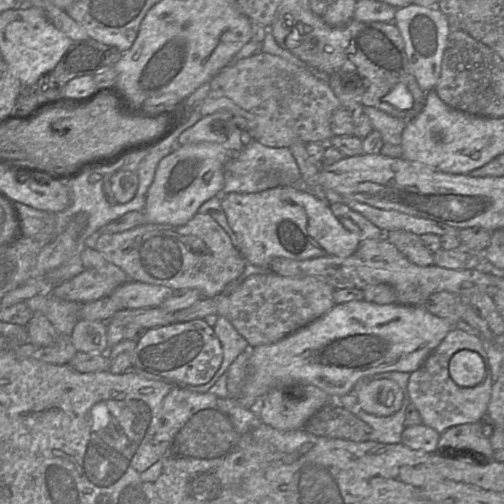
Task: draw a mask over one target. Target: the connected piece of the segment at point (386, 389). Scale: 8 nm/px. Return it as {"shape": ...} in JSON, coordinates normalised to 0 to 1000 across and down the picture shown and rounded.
{"shape":[[[776,752],[714,754],[718,768],[708,782],[708,808],[746,825],[774,825],[794,813],[800,776]]]}

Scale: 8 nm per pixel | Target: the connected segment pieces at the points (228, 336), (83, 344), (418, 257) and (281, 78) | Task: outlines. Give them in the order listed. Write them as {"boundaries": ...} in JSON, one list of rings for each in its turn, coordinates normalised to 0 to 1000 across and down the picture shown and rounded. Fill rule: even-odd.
{"boundaries":[[[[433,629],[425,647],[425,661],[435,673],[440,694],[442,710],[438,724],[423,752],[435,752],[446,736],[456,728],[458,720],[492,688],[492,679],[480,669],[462,645],[444,629]]],[[[157,633],[141,669],[155,696],[210,700],[216,694],[212,643],[206,637]]],[[[802,456],[772,458],[762,464],[813,520],[829,528],[863,526],[861,502],[843,490],[835,468]]],[[[516,103],[440,137],[417,161],[417,181],[393,212],[401,230],[437,218],[480,232],[502,278],[542,294],[589,282],[651,284],[661,272],[655,236],[677,202],[653,165],[556,111]]]]}

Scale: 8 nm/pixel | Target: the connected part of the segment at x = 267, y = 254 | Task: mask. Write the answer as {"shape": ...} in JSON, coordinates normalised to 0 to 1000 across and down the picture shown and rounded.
{"shape":[[[552,369],[506,383],[454,383],[438,391],[438,407],[454,448],[476,480],[476,502],[500,526],[534,530],[548,510],[581,516],[607,516],[663,506],[690,510],[714,482],[708,464],[688,456],[665,431],[653,403],[611,379],[597,379],[577,369]]]}

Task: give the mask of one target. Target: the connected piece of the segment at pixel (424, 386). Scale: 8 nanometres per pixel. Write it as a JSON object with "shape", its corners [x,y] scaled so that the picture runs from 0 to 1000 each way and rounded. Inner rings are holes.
{"shape":[[[901,649],[845,708],[833,730],[813,742],[810,778],[815,800],[823,804],[837,827],[837,841],[859,849],[875,861],[901,845],[954,837],[966,823],[976,764],[978,756],[968,706],[958,687],[958,673]],[[915,694],[946,698],[958,710],[964,726],[964,748],[950,764],[917,768],[907,764],[893,748],[893,714]]]}

